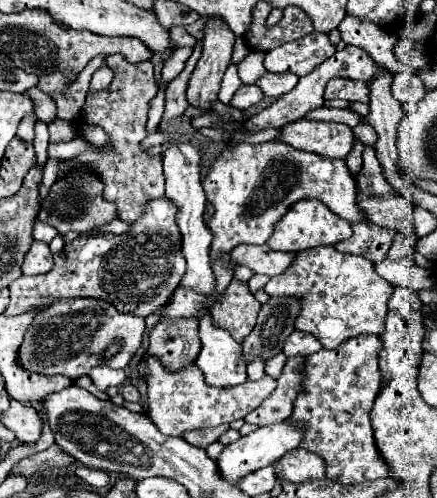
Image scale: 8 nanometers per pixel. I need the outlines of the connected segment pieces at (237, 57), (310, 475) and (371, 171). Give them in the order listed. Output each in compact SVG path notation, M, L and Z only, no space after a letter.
M236 37L231 62L237 65L248 53L249 48L246 45L244 37Z
M303 448L287 452L271 466L275 474L283 474L283 478L291 482L311 482L315 478L327 478L327 464L323 462L323 458L317 458L317 454L311 454Z
M365 146L365 150L363 150L363 170L357 174L357 190L365 198L397 196L399 194L389 186L389 182L385 178L383 166L375 154L375 146Z

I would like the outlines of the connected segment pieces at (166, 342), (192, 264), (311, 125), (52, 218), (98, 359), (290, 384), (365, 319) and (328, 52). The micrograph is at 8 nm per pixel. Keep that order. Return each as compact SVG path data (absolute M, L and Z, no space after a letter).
M195 318L159 320L149 334L149 352L159 356L167 368L179 370L195 362L201 350L197 330Z
M177 142L173 144L165 154L163 154L163 172L165 172L165 182L167 182L167 190L165 196L169 200L173 200L173 204L177 206L177 226L181 230L183 236L183 256L187 260L187 272L181 280L181 288L191 288L201 296L213 296L215 290L215 274L211 268L211 258L209 258L209 250L211 250L211 228L207 226L207 222L203 220L203 212L205 212L205 192L201 188L201 180L199 180L199 160L201 154L195 146L191 144L183 144Z
M299 120L281 128L281 140L305 152L345 160L353 150L355 134L347 124Z
M73 170L71 174L57 178L55 184L49 188L45 200L41 202L39 220L53 226L59 234L65 234L67 230L89 234L99 226L115 220L115 202L107 202L103 198L103 182L99 182L99 178L87 174L87 170Z
M69 298L67 302L55 302L43 314L35 318L35 322L29 326L25 334L25 342L19 350L19 360L29 372L39 374L63 374L69 380L75 380L79 376L89 374L89 370L97 364L105 364L109 368L127 368L135 352L141 348L145 332L145 318L135 314L121 314L111 306L109 302L103 302L101 298Z
M305 356L287 358L283 366L283 374L277 378L277 388L273 390L273 394L269 394L267 400L263 400L261 406L257 406L251 414L245 416L245 422L265 426L287 418L293 410L293 402L299 394L299 386L303 384L301 382L301 378L305 376L303 366L305 366Z
M319 246L297 254L283 274L267 282L265 292L271 296L299 296L303 308L295 320L295 328L313 334L323 348L335 348L347 338L359 334L379 336L385 330L387 300L393 288L375 272L367 258L341 254L333 246Z
M311 32L305 38L269 50L265 56L265 66L271 72L293 72L297 76L305 76L333 54L335 46L327 40L327 34Z

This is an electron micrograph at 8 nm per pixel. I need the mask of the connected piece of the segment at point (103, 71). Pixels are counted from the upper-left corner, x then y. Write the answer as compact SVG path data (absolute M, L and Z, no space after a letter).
M103 64L95 74L93 74L93 78L91 78L91 92L95 92L95 90L105 90L111 82L113 82L113 78L115 78L115 72L107 66L107 64Z

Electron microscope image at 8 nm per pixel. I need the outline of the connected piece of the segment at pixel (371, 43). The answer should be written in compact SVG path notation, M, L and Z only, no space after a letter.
M345 16L345 20L341 22L341 26L337 30L341 32L341 40L345 44L355 44L355 46L363 48L367 54L371 54L371 58L377 64L387 66L387 70L391 70L391 72L407 70L393 56L393 48L395 48L397 38L393 34L385 32L383 28L379 28L371 22L363 22L355 16Z

